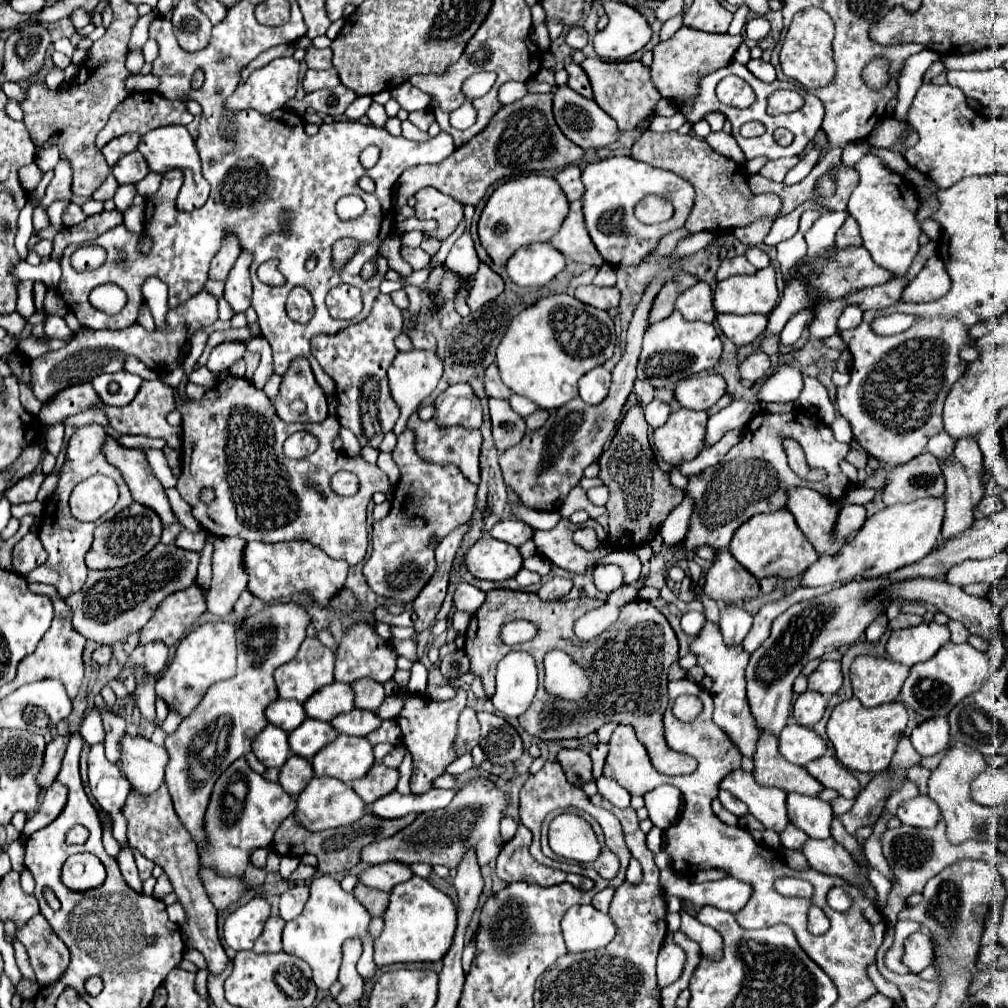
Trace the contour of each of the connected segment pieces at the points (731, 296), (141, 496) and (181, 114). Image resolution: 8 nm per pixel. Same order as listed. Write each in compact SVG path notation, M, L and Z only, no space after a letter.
M772 267L760 269L756 275L728 277L720 281L714 291L714 307L718 313L768 315L776 303L778 287Z
M106 435L104 443L102 443L102 451L104 451L106 459L122 473L126 485L130 487L134 501L140 501L146 507L154 509L160 515L164 525L176 521L176 517L170 509L170 503L164 495L164 487L154 477L154 473L148 465L146 453L142 449L124 447L114 437Z
M132 93L132 95L128 95L128 99L124 99L124 103L120 103L116 107L116 111L112 111L110 121L106 123L106 127L96 137L96 149L100 151L108 141L112 141L124 133L144 135L150 129L164 127L164 125L188 125L192 119L194 117L188 113L184 101L168 101L158 93Z

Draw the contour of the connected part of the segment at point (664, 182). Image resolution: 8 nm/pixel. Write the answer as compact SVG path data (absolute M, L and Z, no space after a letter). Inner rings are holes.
M606 157L596 163L588 163L582 171L582 183L586 185L582 203L588 233L602 259L614 267L634 267L644 263L664 235L684 225L694 203L694 191L688 181L680 179L672 171L652 167L632 157ZM650 193L664 197L674 205L672 225L640 225L634 217L634 205Z

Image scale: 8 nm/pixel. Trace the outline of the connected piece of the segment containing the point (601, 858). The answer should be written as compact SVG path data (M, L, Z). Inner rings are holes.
M600 825L594 827L594 833L596 833L596 837L598 837L598 843L600 843L602 851L600 851L600 855L598 855L596 861L584 863L584 867L590 867L590 869L598 871L598 873L600 873L602 877L606 877L606 879L612 879L612 877L616 875L616 871L618 871L618 859L616 859L616 855L610 853L610 849L606 847L606 843L604 843L604 833L602 833Z

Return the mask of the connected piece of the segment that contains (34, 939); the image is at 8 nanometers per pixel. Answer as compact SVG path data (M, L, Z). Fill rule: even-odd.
M40 913L16 929L16 939L26 947L36 981L42 987L54 983L66 971L70 953Z

